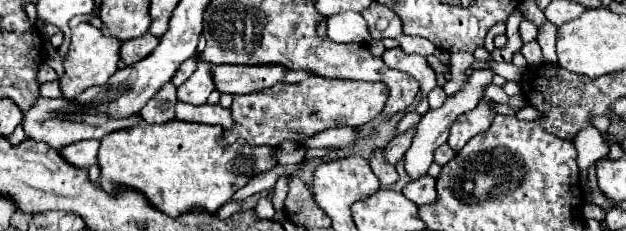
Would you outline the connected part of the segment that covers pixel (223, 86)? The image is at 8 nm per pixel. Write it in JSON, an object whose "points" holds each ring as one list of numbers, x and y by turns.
{"points":[[223,64,213,70,215,88,223,94,247,94,259,92,263,88,275,86,283,82,287,68,279,68,279,64,267,66,245,66,245,64]]}

